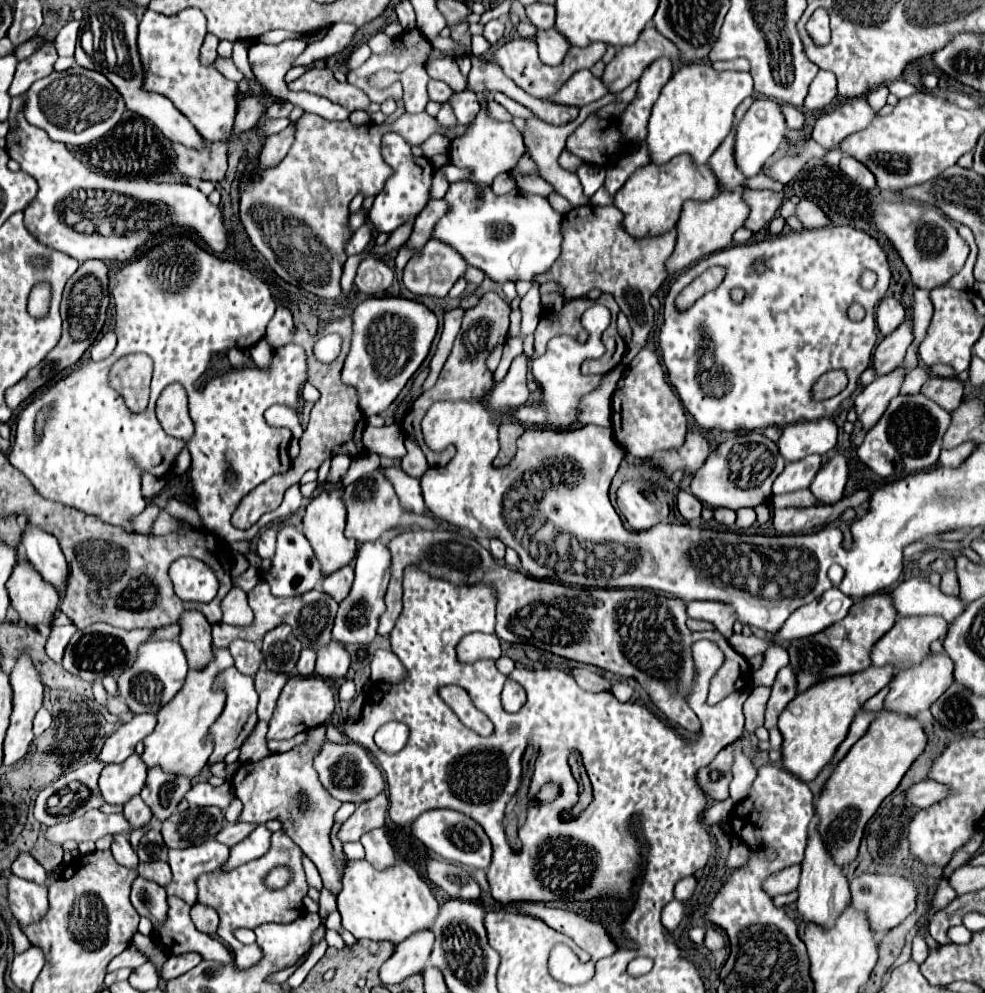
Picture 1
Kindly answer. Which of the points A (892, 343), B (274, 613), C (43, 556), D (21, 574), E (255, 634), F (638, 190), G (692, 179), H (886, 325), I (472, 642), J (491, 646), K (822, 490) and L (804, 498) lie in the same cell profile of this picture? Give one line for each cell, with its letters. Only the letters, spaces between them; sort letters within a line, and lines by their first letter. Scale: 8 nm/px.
A
B E
C
D
F G
H
I J
K
L

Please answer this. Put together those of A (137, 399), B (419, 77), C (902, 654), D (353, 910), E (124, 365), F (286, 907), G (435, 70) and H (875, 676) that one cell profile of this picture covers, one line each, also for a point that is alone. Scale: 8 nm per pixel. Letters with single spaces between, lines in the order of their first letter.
A E
B
C
D
F
G
H

